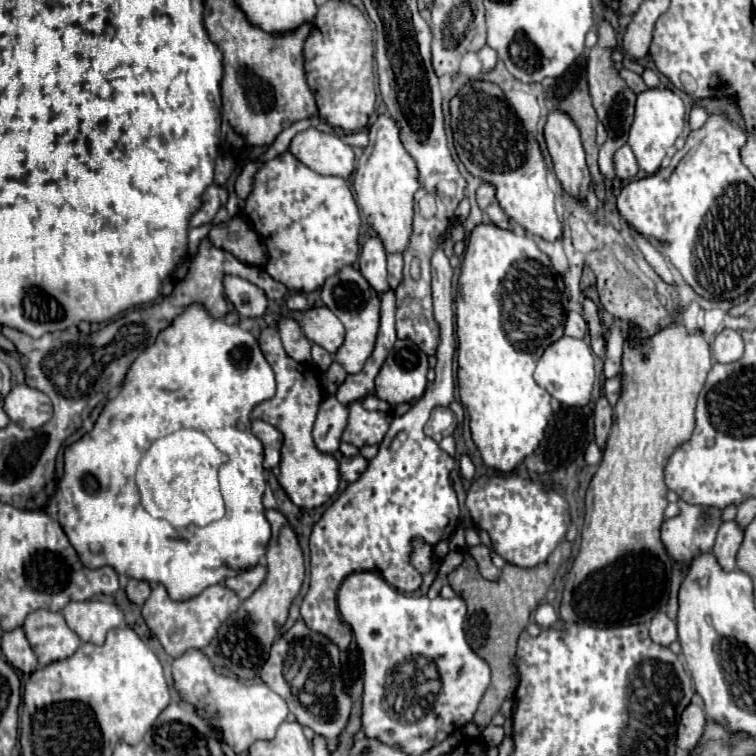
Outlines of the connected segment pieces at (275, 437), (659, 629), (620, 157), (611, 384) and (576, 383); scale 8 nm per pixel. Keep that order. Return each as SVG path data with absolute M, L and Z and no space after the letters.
M253 420L253 434L263 442L265 446L265 468L273 470L281 462L281 446L283 446L283 434L273 428L271 424L263 420Z
M657 612L653 616L649 624L649 632L651 632L651 638L663 646L669 646L677 640L677 624L665 612Z
M629 144L621 146L615 154L613 154L613 164L615 164L615 174L621 180L631 180L639 174L639 166L635 160L635 154L631 150Z
M615 376L615 378L611 378L611 380L605 380L601 392L603 392L603 396L609 400L609 404L615 406L615 402L617 402L617 398L619 398L619 392L621 392L619 376Z
M563 336L553 342L537 362L535 380L547 388L547 392L565 406L585 406L591 398L593 380L595 380L595 358L593 350L585 340Z

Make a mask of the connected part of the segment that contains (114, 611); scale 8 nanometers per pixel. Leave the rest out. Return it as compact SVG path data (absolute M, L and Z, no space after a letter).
M93 598L83 602L71 602L63 608L63 616L73 632L81 638L81 642L103 644L105 634L111 628L123 624L123 612L111 600Z

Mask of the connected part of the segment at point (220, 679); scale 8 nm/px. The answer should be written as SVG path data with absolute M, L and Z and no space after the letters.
M187 650L183 656L173 660L173 680L179 688L185 702L197 708L197 714L203 716L213 728L223 730L223 740L237 752L243 754L255 740L269 740L275 736L277 726L287 718L287 702L275 694L265 684L243 684L237 678L221 676L213 670L211 662L203 656L201 650Z

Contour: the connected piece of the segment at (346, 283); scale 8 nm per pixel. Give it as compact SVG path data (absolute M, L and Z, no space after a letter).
M345 266L339 270L335 276L329 276L325 284L319 290L321 302L341 320L345 326L345 342L335 352L335 360L345 368L347 374L357 374L363 370L367 358L373 352L377 330L379 330L379 294L369 286L369 282L363 278L359 268L355 266Z

